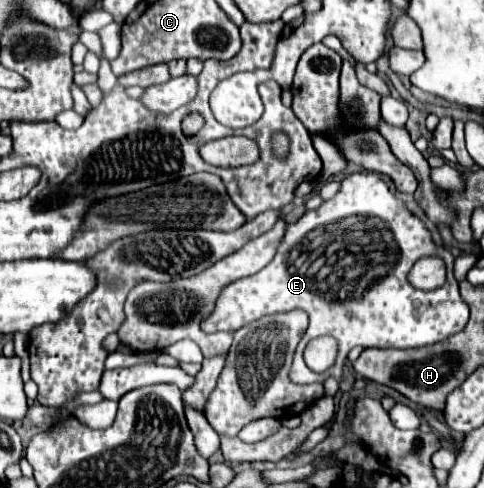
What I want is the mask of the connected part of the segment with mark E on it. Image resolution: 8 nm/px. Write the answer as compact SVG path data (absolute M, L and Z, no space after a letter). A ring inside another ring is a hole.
M375 171L346 175L332 199L324 201L314 211L306 211L296 223L288 223L288 233L284 233L276 257L260 273L232 281L232 285L220 291L216 309L204 317L200 327L206 333L236 331L262 315L288 309L306 311L310 327L296 349L290 369L290 379L302 385L324 383L332 375L340 379L346 355L356 345L414 349L434 345L460 333L468 323L468 305L462 301L458 281L452 273L454 257L444 247L432 243L424 223L394 197L388 185ZM322 249L332 251L328 253L330 257L320 257ZM430 255L448 259L448 279L442 287L432 291L414 289L406 275L420 257ZM310 335L330 335L338 341L336 361L322 373L310 371L302 359Z

